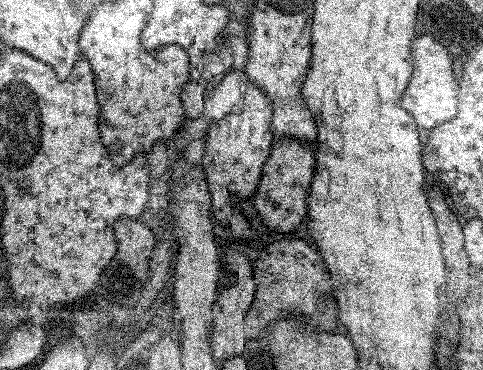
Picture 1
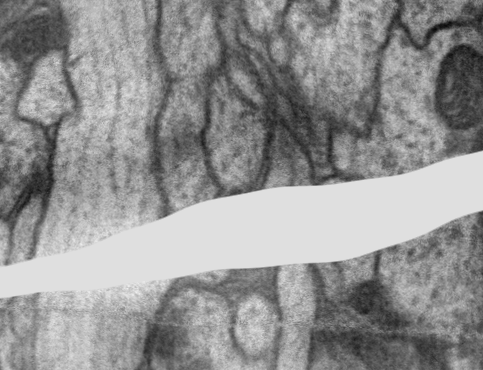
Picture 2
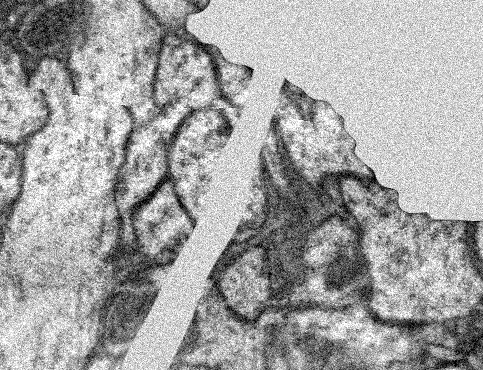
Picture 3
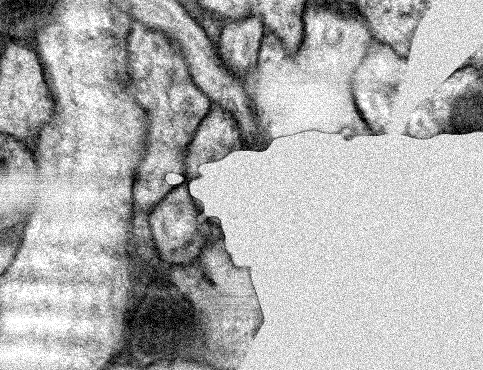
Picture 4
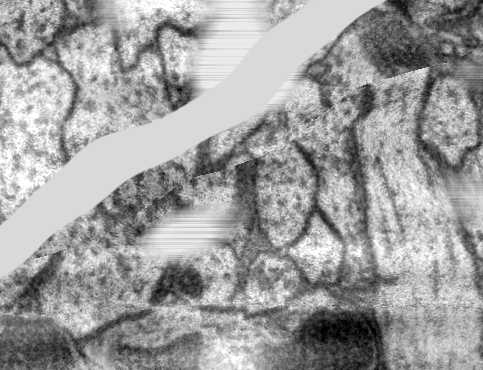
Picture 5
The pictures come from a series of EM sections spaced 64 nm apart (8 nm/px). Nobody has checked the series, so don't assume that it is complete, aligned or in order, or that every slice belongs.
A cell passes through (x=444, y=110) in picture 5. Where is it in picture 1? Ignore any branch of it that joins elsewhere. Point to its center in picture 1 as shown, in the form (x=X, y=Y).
(x=432, y=98)

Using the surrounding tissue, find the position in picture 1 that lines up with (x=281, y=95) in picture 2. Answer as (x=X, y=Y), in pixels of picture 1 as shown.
(x=196, y=140)

